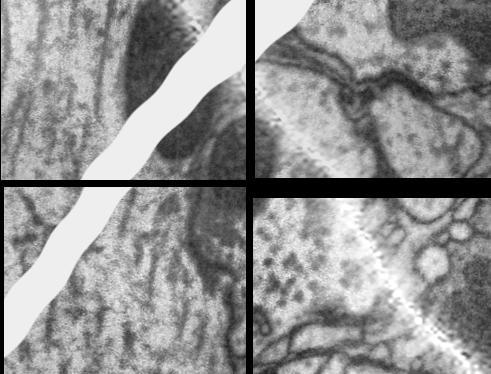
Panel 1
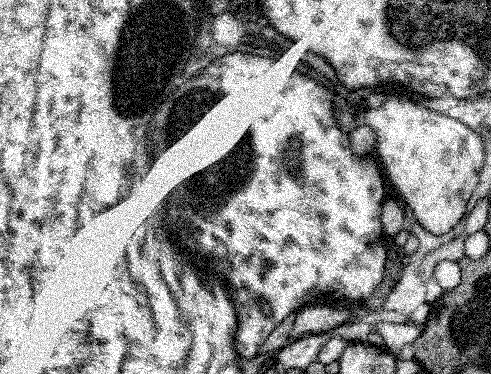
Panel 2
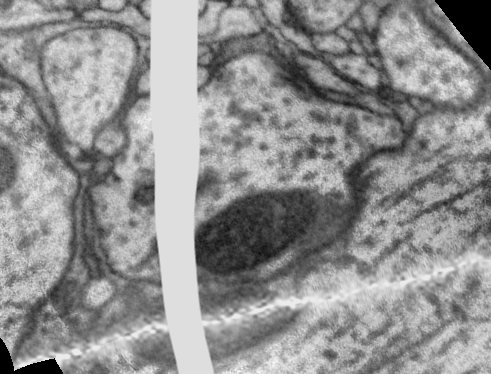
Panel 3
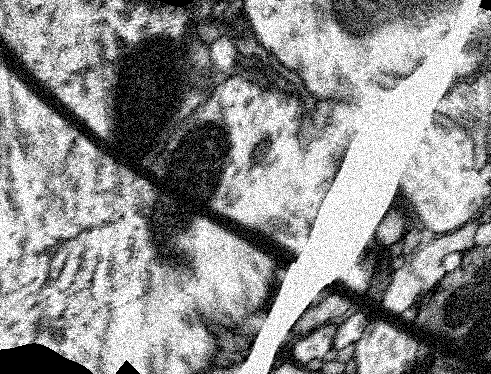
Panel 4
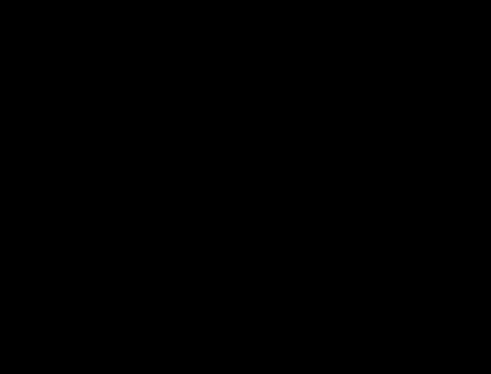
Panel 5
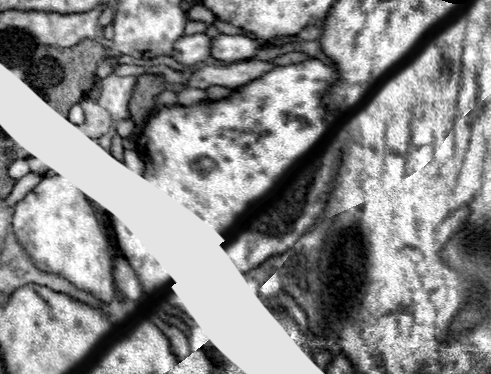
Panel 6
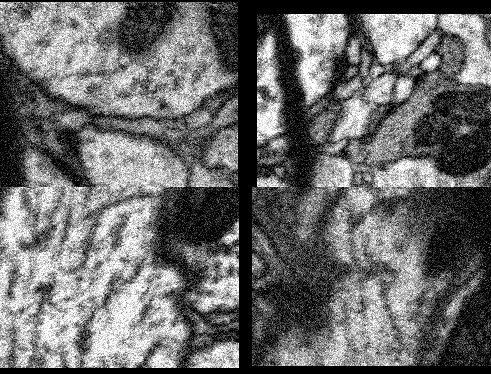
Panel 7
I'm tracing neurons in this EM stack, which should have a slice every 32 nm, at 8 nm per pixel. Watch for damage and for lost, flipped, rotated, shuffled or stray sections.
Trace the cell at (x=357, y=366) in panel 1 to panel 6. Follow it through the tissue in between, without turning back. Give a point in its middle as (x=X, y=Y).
(x=149, y=17)

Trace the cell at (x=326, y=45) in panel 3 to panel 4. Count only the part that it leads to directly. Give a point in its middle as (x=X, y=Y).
(x=349, y=331)

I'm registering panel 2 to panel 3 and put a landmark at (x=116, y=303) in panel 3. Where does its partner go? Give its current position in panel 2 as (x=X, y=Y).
(x=205, y=38)

